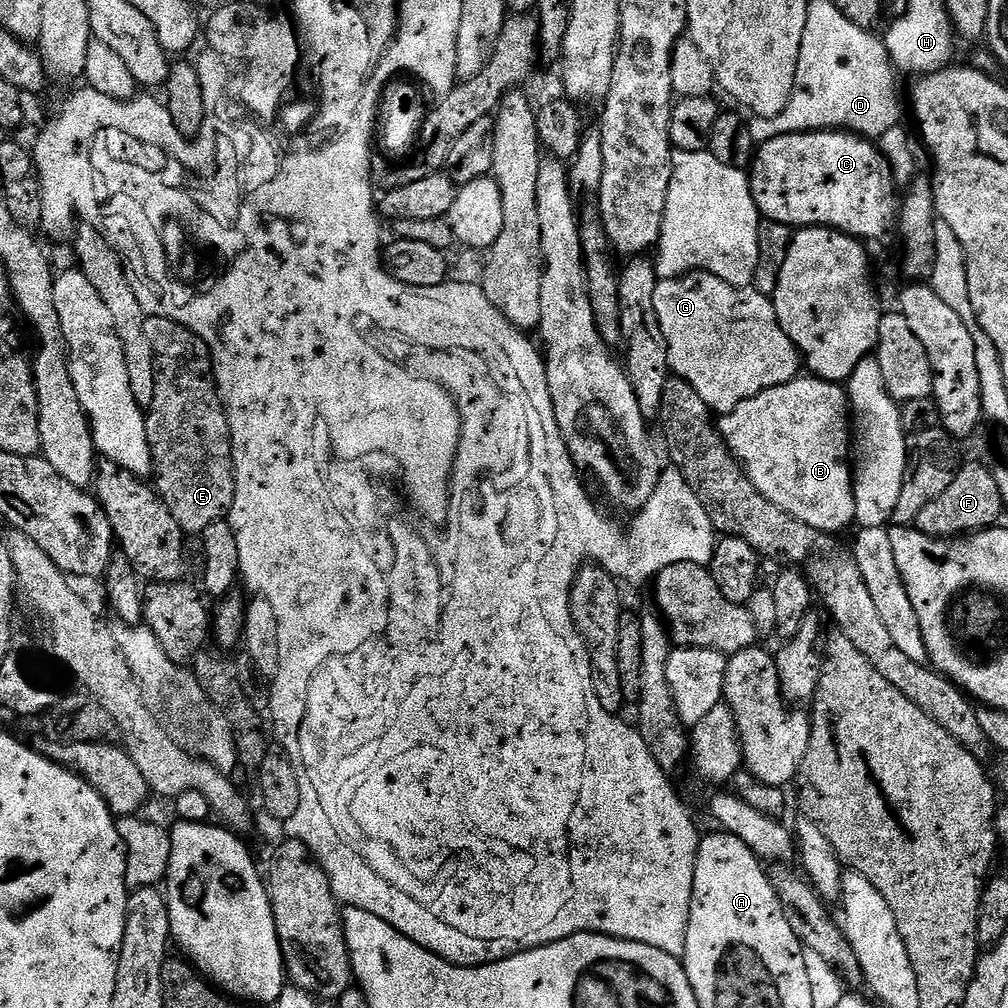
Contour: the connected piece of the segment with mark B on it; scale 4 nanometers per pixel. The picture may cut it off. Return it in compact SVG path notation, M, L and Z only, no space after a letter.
M811 374L801 375L799 378L786 382L782 386L774 386L738 406L733 412L723 413L718 420L718 429L721 439L724 440L730 452L736 457L740 465L743 465L744 472L749 476L750 482L757 487L759 494L762 494L774 506L786 510L794 518L806 522L806 526L814 526L820 532L829 534L840 534L840 531L849 523L855 521L855 500L852 493L853 465L850 463L850 411L848 393L839 383L831 380L817 380Z

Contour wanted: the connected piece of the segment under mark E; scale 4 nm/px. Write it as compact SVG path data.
M148 316L144 322L144 329L146 330L146 338L150 342L150 350L154 350L154 402L146 410L146 434L152 455L154 487L160 499L164 501L164 505L170 510L170 514L174 514L174 522L178 522L178 526L183 532L202 534L206 530L206 526L227 517L228 511L234 506L234 490L236 489L236 475L232 465L230 422L226 418L224 403L220 401L220 391L216 389L216 376L212 372L212 354L202 342L202 338L198 338L189 328L173 320L167 320L161 316Z

